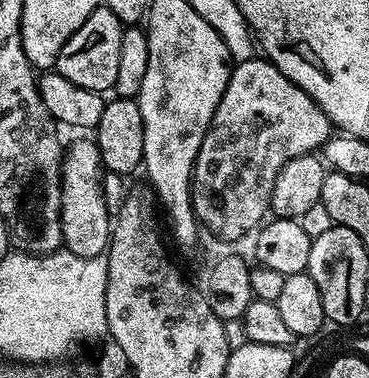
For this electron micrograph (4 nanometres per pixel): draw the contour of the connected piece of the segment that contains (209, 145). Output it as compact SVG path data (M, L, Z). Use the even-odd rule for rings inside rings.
M266 59L238 62L231 70L231 78L225 87L225 95L221 95L221 103L217 103L217 111L213 115L211 126L208 127L205 139L201 143L201 151L195 160L195 169L191 172L191 206L200 226L206 232L208 229L213 236L220 237L223 241L239 241L246 233L248 235L254 234L264 224L265 218L268 216L273 195L273 183L277 183L277 175L281 171L281 167L285 167L285 163L289 163L289 159L297 159L306 153L314 154L316 151L322 150L331 136L333 136L333 126L330 118L325 115L325 111L308 93L301 91L301 87L297 87L297 83L293 83L288 77L281 75L281 71L275 64Z

